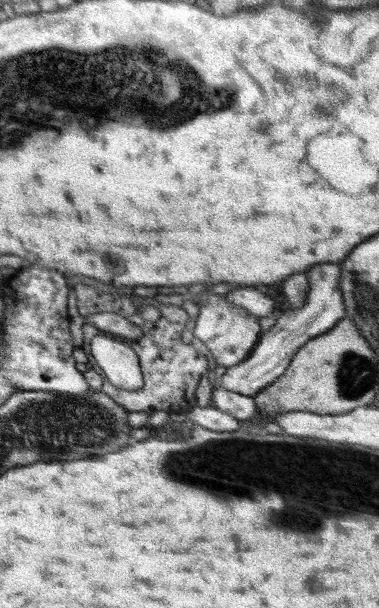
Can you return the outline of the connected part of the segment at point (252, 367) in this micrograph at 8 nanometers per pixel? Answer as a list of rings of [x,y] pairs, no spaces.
[[[340,264],[314,266],[308,276],[309,291],[304,305],[287,309],[276,323],[259,338],[251,353],[240,364],[226,369],[222,376],[222,388],[253,397],[270,386],[289,365],[289,361],[304,343],[325,334],[345,316],[344,300],[340,290]]]

